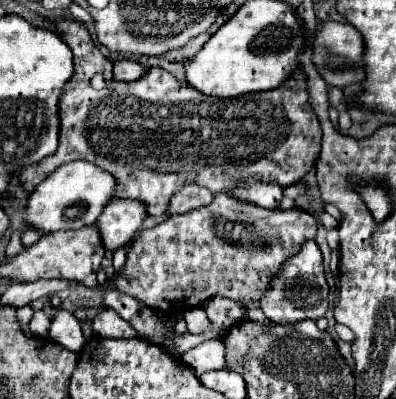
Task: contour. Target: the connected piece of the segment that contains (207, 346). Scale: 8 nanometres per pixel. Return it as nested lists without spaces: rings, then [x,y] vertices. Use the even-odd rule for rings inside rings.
[[[219,339],[203,341],[197,347],[185,351],[183,359],[187,367],[191,367],[193,373],[199,377],[207,371],[217,371],[225,367],[225,347]]]

